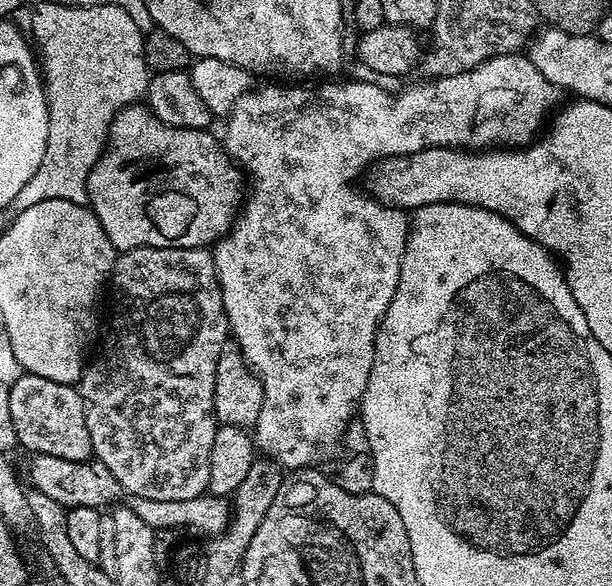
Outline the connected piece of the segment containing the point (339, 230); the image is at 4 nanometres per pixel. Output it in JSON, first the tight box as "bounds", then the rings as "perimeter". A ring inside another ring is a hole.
{"bounds":[212,52,562,472],"perimeter":[[[517,52],[514,54],[499,54],[493,58],[487,58],[482,64],[478,64],[474,68],[470,68],[466,72],[458,72],[454,76],[446,76],[445,78],[434,78],[431,80],[419,80],[413,86],[408,86],[400,95],[391,94],[388,90],[383,90],[380,86],[375,86],[372,82],[328,82],[332,80],[324,80],[321,86],[308,86],[312,84],[264,84],[259,88],[253,88],[248,91],[247,94],[242,95],[234,105],[232,110],[226,115],[226,121],[228,122],[224,126],[224,138],[222,134],[222,145],[224,151],[228,153],[229,158],[240,167],[241,171],[245,175],[248,174],[252,177],[252,187],[247,187],[246,197],[242,202],[242,209],[236,216],[236,221],[231,230],[220,239],[219,242],[215,243],[214,249],[212,250],[212,259],[216,265],[216,279],[220,285],[220,295],[222,296],[222,304],[224,305],[224,311],[228,317],[228,328],[231,337],[234,339],[234,345],[240,354],[246,360],[246,364],[256,374],[256,378],[262,384],[262,392],[264,393],[264,399],[262,400],[262,412],[258,412],[258,420],[254,427],[254,443],[255,449],[259,451],[261,455],[267,456],[280,468],[283,468],[288,472],[295,472],[311,467],[316,464],[316,461],[327,452],[332,446],[332,441],[336,437],[343,435],[345,431],[349,429],[350,423],[353,421],[354,415],[357,413],[360,405],[361,398],[364,397],[366,392],[366,380],[370,378],[370,368],[374,364],[374,348],[376,347],[376,333],[380,327],[380,321],[386,316],[386,308],[390,308],[390,300],[394,300],[394,292],[398,288],[398,276],[400,275],[400,269],[402,268],[402,256],[404,255],[404,249],[408,243],[408,231],[410,229],[410,218],[407,213],[403,210],[397,210],[395,206],[383,206],[381,202],[377,202],[375,198],[369,196],[363,189],[360,190],[355,186],[356,177],[363,175],[365,171],[371,167],[372,163],[379,162],[381,158],[397,158],[400,154],[413,154],[419,150],[429,150],[432,146],[450,146],[453,148],[467,148],[473,152],[483,151],[485,148],[519,148],[521,146],[527,146],[541,133],[540,125],[545,122],[546,119],[557,109],[556,101],[562,96],[562,90],[560,87],[555,86],[546,78],[542,76],[542,72],[538,72],[538,68],[534,68],[534,64],[528,59],[527,53]]]}

